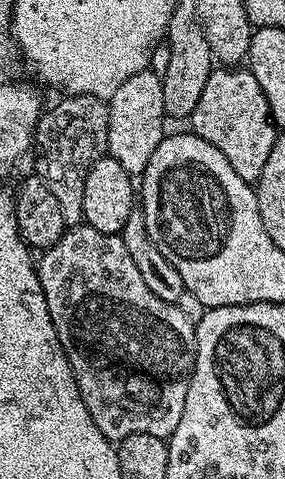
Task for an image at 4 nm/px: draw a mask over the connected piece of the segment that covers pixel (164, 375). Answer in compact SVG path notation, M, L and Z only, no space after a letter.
M88 225L70 227L62 239L55 245L44 248L45 255L36 260L39 285L43 285L43 297L47 297L47 313L51 313L51 321L55 325L55 333L59 333L59 341L67 353L67 361L75 373L75 381L79 385L79 393L83 397L83 405L87 405L87 413L91 413L91 421L110 441L120 441L135 433L151 433L151 437L168 440L173 434L175 425L179 425L179 417L183 417L183 401L187 401L187 389L193 376L195 353L197 352L197 328L176 303L163 301L163 297L155 297L151 289L139 273L135 261L131 261L131 253L127 253L127 245L123 245L120 235L99 233L99 229L91 229Z

